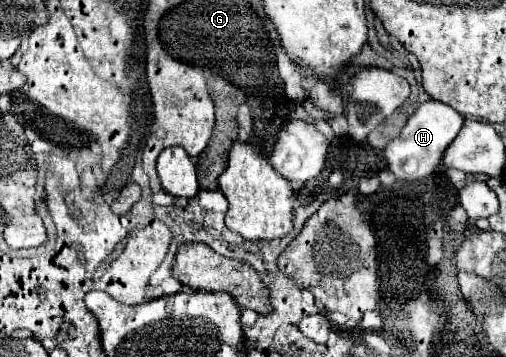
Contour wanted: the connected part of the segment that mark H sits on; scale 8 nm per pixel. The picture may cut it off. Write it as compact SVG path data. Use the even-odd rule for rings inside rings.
M437 100L423 102L407 118L405 126L401 128L401 134L385 146L383 154L385 154L387 168L401 180L421 180L421 178L431 176L433 172L439 170L439 166L443 162L443 154L445 154L447 146L459 134L461 124L463 124L463 116L459 112L455 112L451 106L437 102Z

